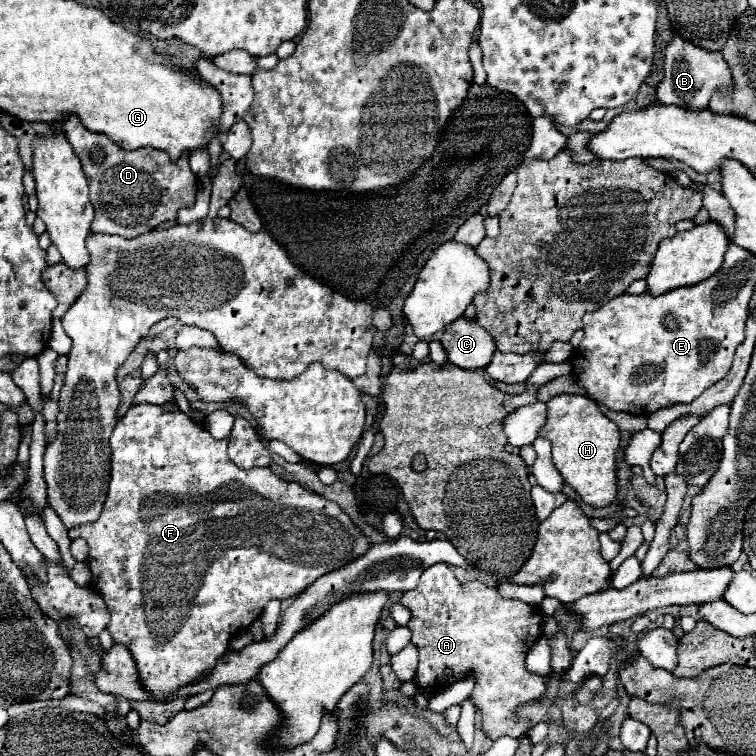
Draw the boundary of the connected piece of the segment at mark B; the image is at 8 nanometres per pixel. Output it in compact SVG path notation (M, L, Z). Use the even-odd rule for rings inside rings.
M674 36L664 56L664 80L656 88L656 98L660 104L676 104L686 110L704 110L714 92L732 92L732 72L722 58L722 52L710 52L696 48L694 44Z

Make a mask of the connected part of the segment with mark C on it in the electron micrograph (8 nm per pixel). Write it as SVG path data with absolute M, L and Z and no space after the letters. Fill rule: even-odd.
M464 316L444 330L440 342L446 350L448 362L464 370L484 368L490 364L496 350L492 336L476 322L464 320Z

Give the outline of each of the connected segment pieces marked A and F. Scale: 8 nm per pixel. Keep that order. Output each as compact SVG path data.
M448 564L426 568L418 588L404 592L402 604L412 612L408 626L412 628L412 642L420 652L416 682L436 688L436 684L444 684L444 668L452 668L456 678L476 674L476 688L470 698L482 710L484 732L492 740L506 734L512 738L526 734L528 722L518 720L514 708L540 698L544 692L544 678L528 672L524 666L532 642L542 636L542 612L520 600L506 600L496 588L488 588L478 580L466 586L460 584Z
M174 400L162 406L152 406L152 404L132 406L126 412L126 416L120 418L120 422L116 424L110 436L110 448L112 448L112 470L110 470L110 486L108 486L108 496L106 496L102 514L96 522L70 530L70 536L80 536L88 542L90 546L88 566L92 570L92 586L102 594L102 598L108 604L110 636L114 642L124 644L130 650L136 662L140 684L150 694L150 700L154 702L168 702L182 688L196 684L196 680L212 674L216 662L224 656L232 634L248 628L262 614L264 606L270 600L274 598L284 600L300 594L322 574L348 564L350 560L366 552L366 548L370 548L370 542L360 534L360 530L354 526L354 522L336 502L300 486L298 482L282 480L270 468L252 468L252 470L238 468L226 454L228 438L224 440L212 438L210 432L202 424L196 424L186 412L182 412L174 404Z

